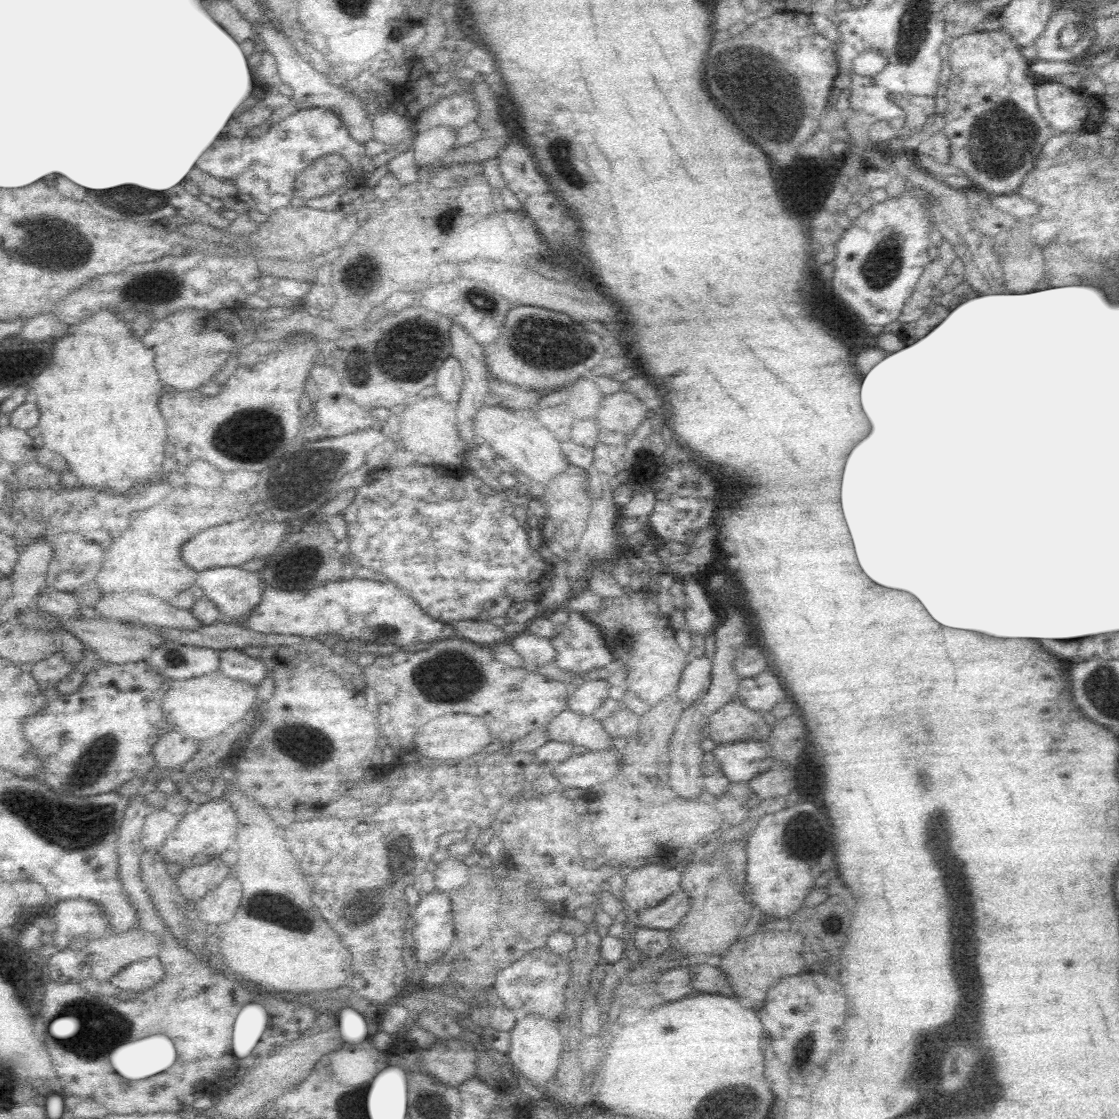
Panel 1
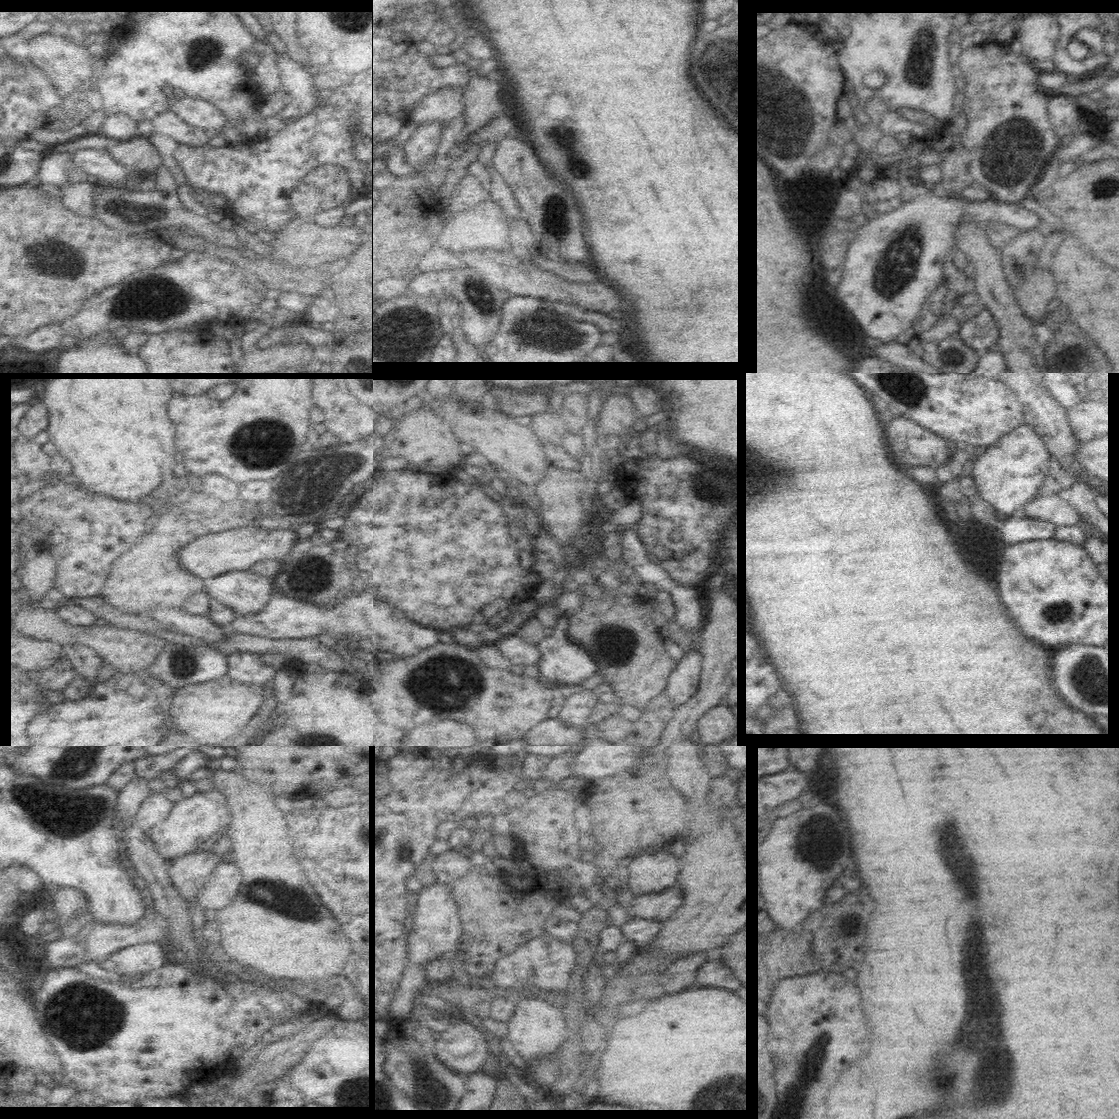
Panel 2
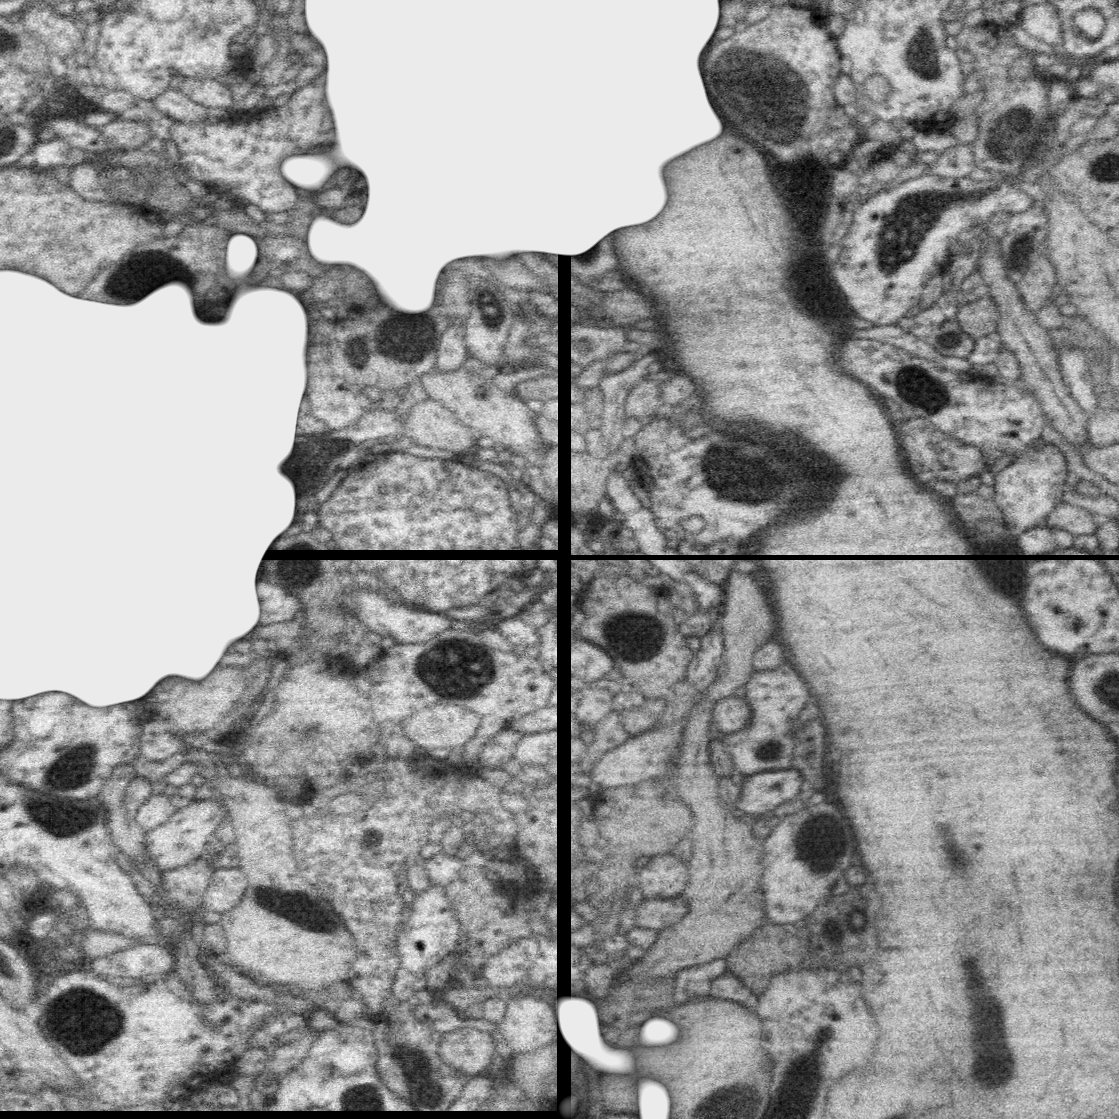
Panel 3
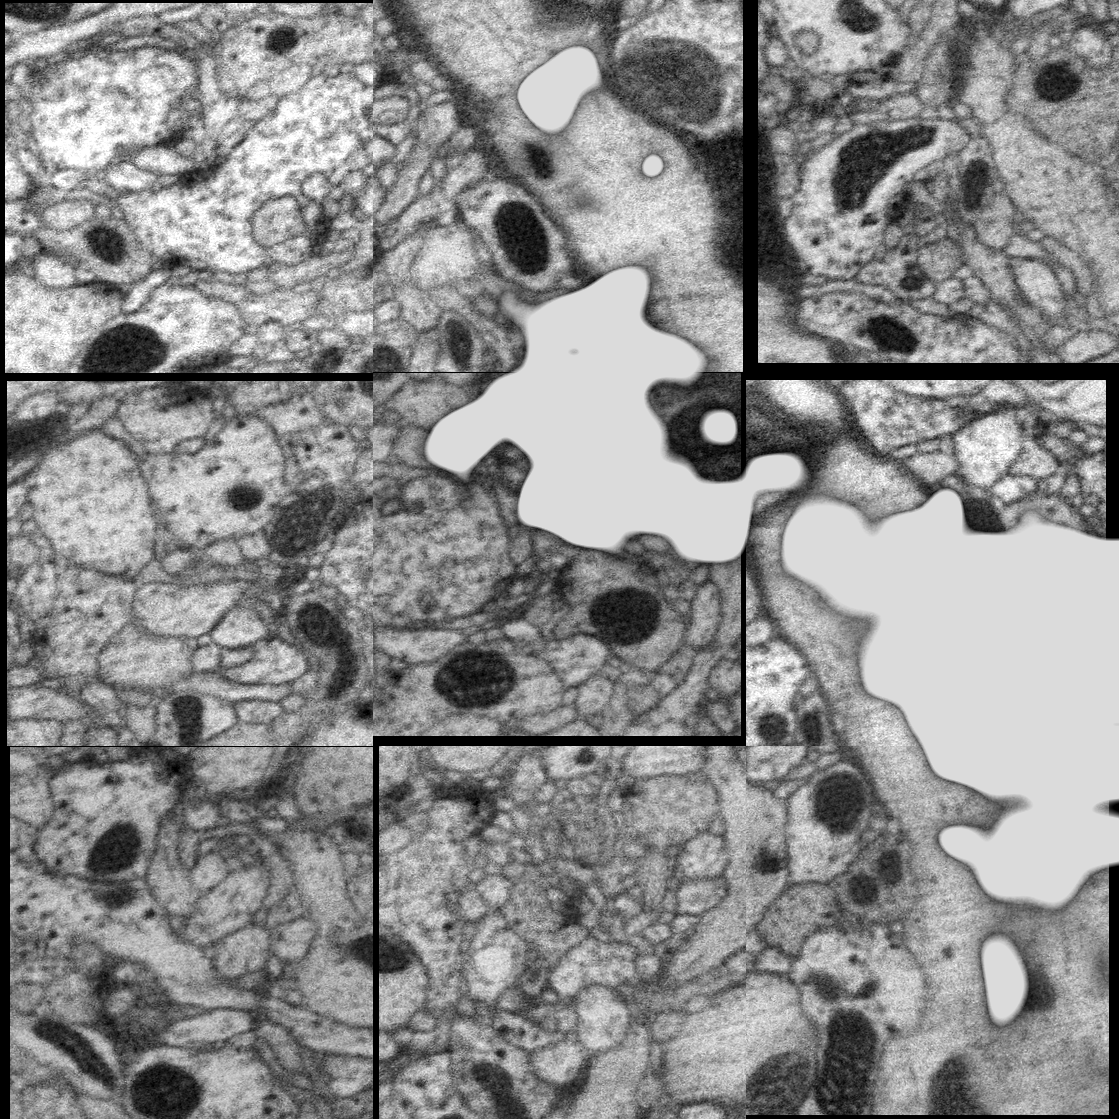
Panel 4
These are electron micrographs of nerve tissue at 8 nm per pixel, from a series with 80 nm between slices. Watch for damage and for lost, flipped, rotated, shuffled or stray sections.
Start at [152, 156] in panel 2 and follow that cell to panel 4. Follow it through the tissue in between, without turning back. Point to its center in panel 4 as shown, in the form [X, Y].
[66, 215]

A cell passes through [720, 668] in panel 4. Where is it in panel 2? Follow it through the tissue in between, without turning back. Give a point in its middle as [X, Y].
[718, 727]

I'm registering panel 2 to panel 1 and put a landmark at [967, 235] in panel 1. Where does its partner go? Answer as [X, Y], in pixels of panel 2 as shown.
[978, 248]

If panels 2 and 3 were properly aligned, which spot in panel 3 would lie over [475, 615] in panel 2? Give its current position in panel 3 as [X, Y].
[481, 600]

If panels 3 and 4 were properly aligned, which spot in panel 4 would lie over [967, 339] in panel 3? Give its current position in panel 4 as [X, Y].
[933, 279]

